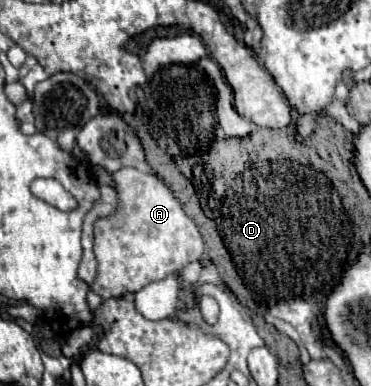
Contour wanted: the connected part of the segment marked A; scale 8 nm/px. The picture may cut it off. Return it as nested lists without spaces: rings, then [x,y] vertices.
[[[133,167],[111,173],[111,179],[119,201],[117,211],[95,221],[95,255],[99,267],[91,289],[99,297],[111,299],[121,297],[125,291],[135,293],[141,281],[179,275],[185,265],[205,257],[201,233],[161,179]]]

